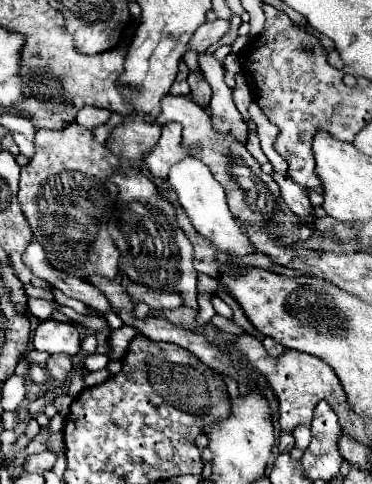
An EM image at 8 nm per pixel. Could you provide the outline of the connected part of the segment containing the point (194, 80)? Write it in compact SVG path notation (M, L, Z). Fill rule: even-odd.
M195 71L195 73L189 73L189 85L191 85L191 97L197 105L203 105L203 109L209 107L209 101L211 101L211 87L207 85L205 77Z

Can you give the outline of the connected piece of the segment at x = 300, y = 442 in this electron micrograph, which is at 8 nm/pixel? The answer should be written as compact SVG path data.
M301 425L301 427L297 427L297 429L293 431L293 437L295 437L295 447L297 447L297 449L301 449L301 451L305 451L305 449L307 449L307 445L309 445L309 439L311 439L309 429Z

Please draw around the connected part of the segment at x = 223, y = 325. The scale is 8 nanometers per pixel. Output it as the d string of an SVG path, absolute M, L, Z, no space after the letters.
M215 315L215 317L211 319L211 323L213 323L213 325L217 325L221 331L231 333L231 335L243 335L243 333L245 333L245 331L243 331L235 321L225 319L225 317L219 317L219 315Z

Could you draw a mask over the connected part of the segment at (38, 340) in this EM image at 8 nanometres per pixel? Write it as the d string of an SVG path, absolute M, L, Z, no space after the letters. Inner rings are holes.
M53 319L41 321L33 333L33 345L37 351L45 351L49 355L67 353L69 357L73 357L81 351L79 329L71 323L61 323Z

